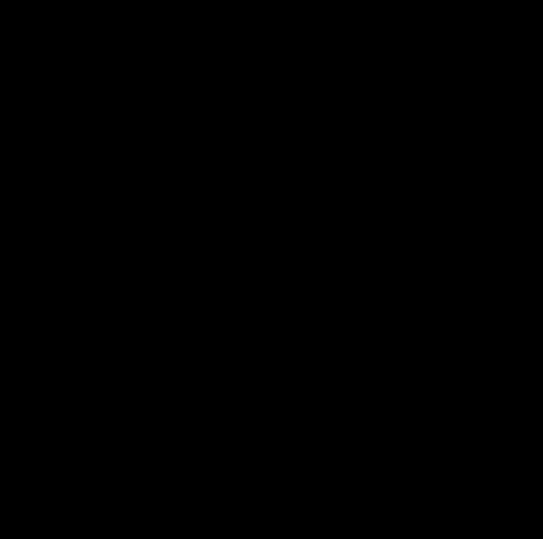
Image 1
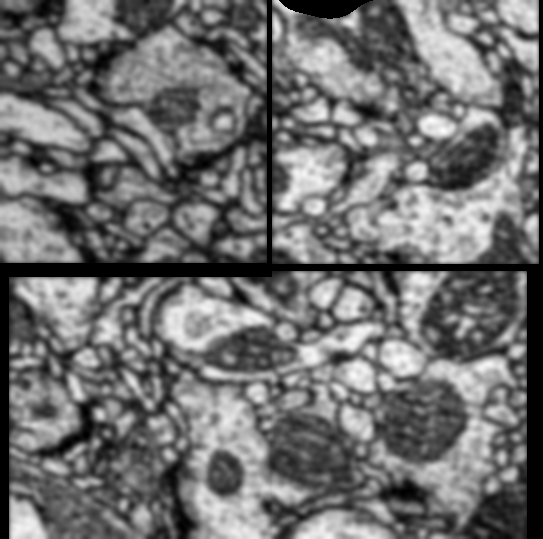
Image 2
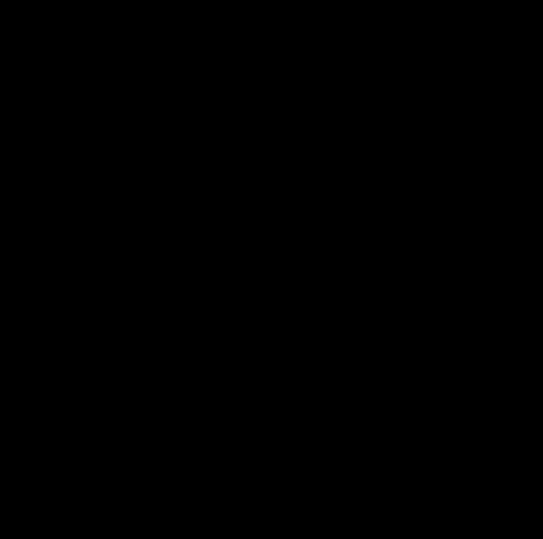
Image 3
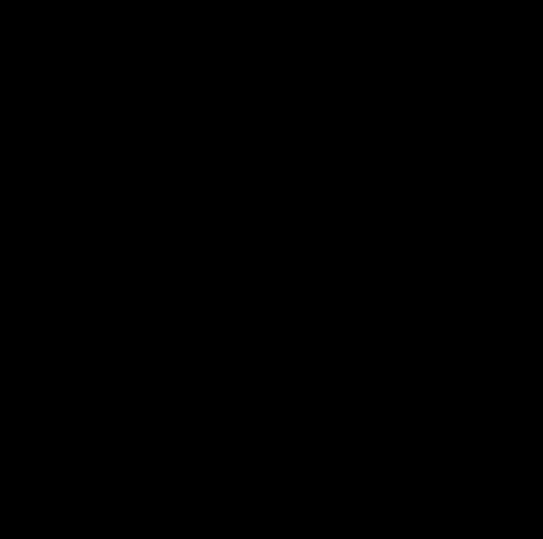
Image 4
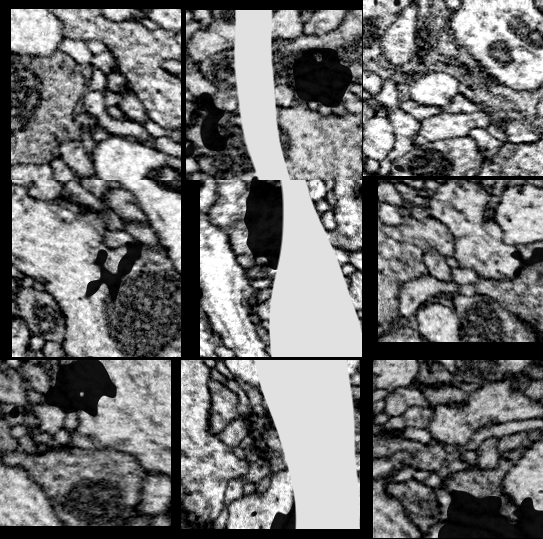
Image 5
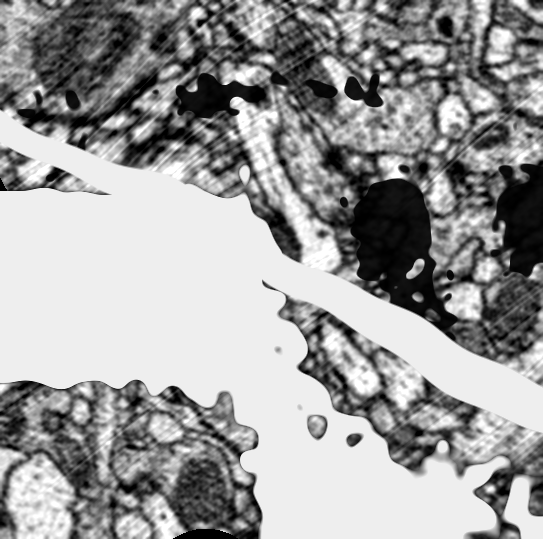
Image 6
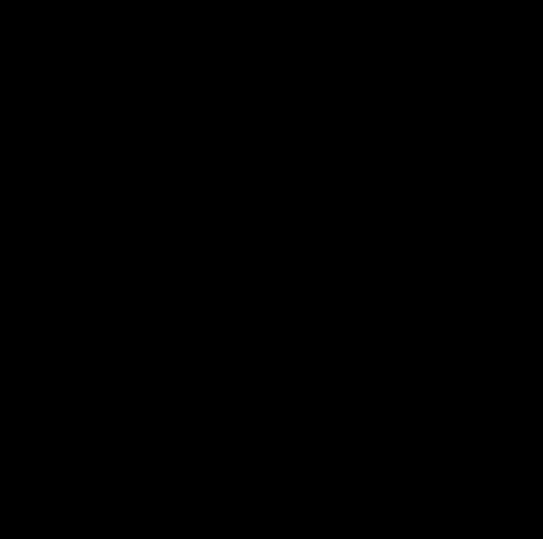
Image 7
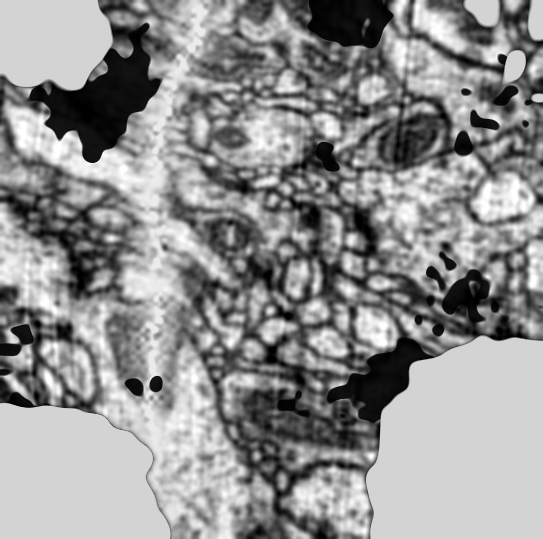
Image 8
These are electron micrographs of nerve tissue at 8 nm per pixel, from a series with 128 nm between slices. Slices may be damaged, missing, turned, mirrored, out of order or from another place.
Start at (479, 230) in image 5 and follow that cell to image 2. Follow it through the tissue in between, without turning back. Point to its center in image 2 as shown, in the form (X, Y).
(436, 233)

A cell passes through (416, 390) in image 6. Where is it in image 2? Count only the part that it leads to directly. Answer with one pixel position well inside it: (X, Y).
(359, 375)

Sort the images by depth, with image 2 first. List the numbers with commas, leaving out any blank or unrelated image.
2, 8, 5, 6

